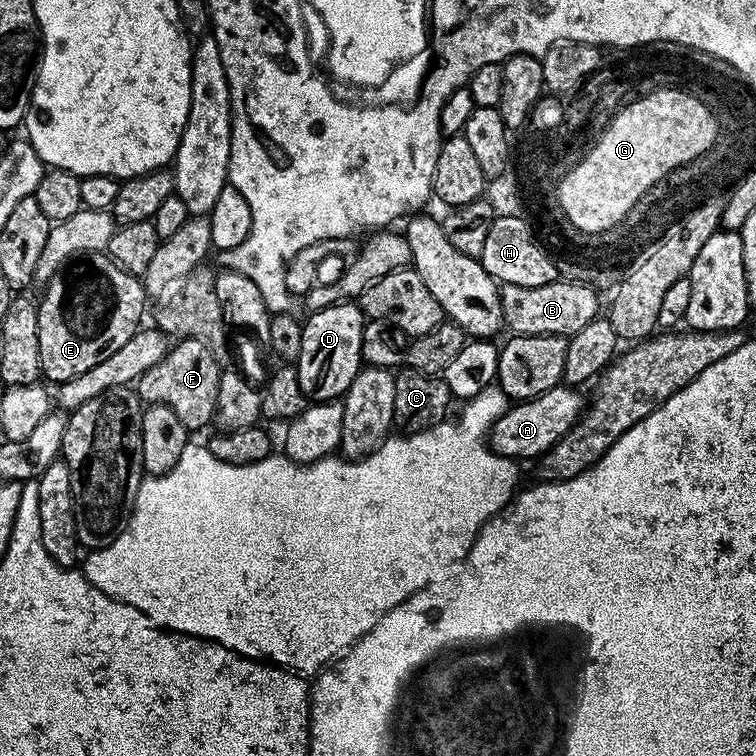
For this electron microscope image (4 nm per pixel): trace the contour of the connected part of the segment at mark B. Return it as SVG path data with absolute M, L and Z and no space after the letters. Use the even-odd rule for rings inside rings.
M557 278L553 284L546 286L510 286L500 288L500 305L504 323L515 335L554 334L555 336L573 336L586 322L597 319L602 312L597 289L586 284L577 284L563 278Z

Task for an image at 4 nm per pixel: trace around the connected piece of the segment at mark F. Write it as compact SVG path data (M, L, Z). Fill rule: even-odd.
M181 339L169 347L158 366L150 366L150 370L140 375L134 387L140 393L141 401L170 406L170 410L178 414L178 418L189 430L196 430L213 423L221 371L203 341Z

